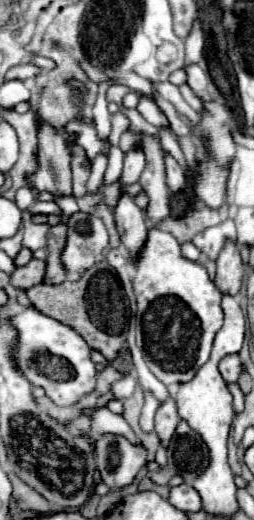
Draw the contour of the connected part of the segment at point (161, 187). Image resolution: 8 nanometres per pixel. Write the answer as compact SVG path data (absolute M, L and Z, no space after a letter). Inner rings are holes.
M143 136L139 146L147 156L147 166L139 178L139 184L149 196L147 216L153 224L159 224L169 216L169 188L165 184L163 172L163 150L159 140L153 140L149 136Z

